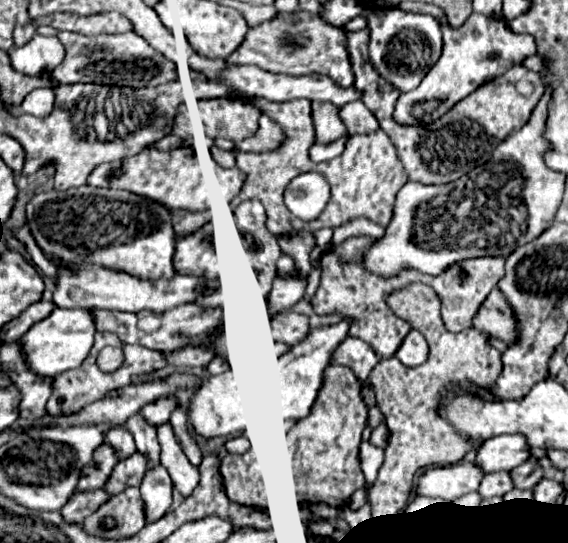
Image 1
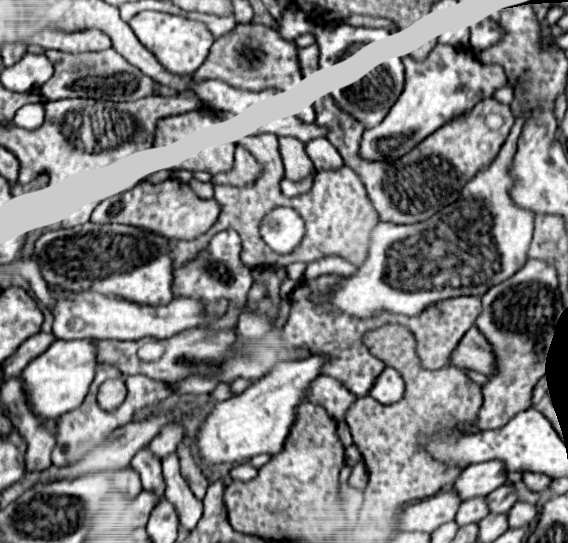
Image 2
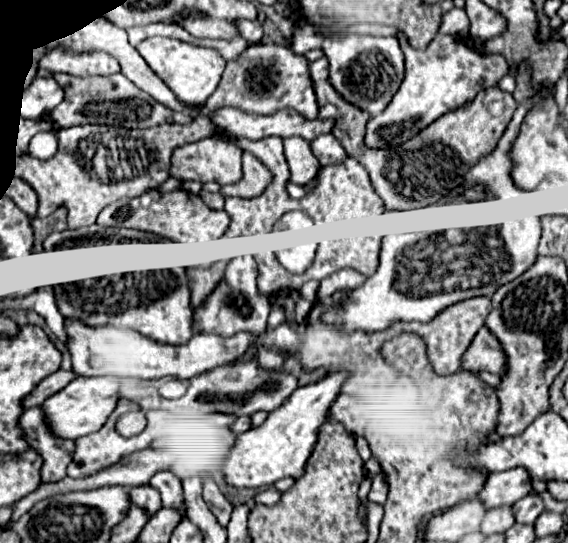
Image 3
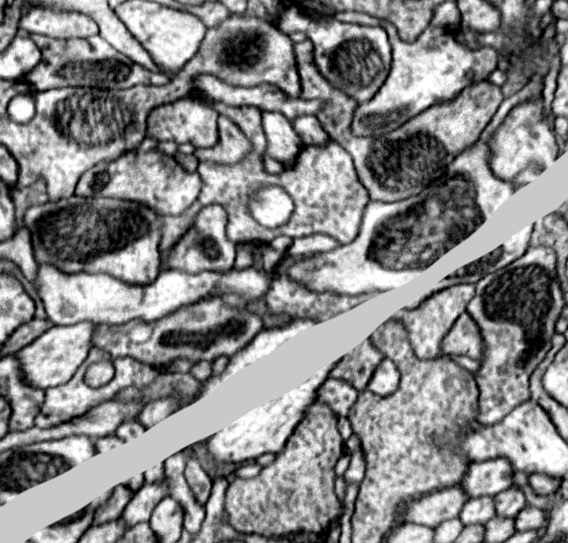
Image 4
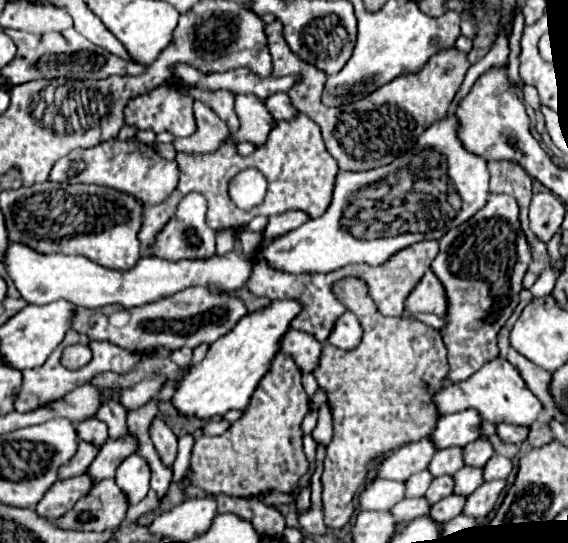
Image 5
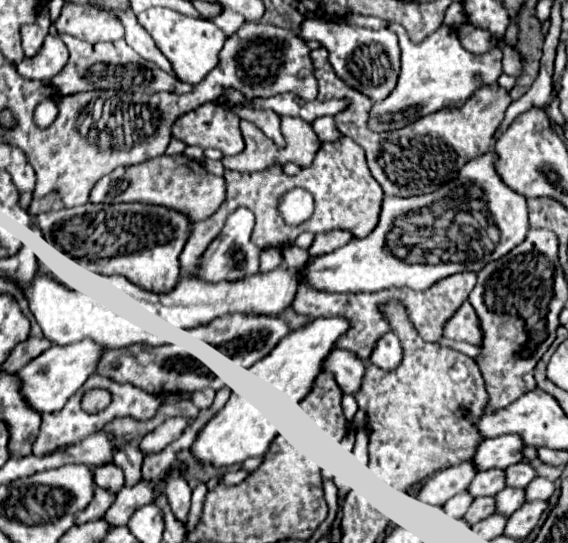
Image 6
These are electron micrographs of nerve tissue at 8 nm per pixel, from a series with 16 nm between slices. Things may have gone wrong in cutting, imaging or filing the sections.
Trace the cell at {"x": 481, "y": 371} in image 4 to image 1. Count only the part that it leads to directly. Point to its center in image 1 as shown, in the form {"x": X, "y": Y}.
{"x": 545, "y": 280}

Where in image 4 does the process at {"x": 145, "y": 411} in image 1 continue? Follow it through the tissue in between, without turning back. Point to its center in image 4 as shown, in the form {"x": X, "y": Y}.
{"x": 153, "y": 414}

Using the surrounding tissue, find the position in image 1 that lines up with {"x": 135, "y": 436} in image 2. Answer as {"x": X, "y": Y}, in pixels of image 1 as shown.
{"x": 130, "y": 400}

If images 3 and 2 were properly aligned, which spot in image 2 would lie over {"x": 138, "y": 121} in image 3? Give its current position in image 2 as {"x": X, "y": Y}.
{"x": 125, "y": 93}

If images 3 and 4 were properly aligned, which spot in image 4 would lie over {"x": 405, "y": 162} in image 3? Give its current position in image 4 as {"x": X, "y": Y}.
{"x": 390, "y": 153}

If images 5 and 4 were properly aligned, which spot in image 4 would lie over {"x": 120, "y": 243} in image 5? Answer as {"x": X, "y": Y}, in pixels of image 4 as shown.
{"x": 142, "y": 256}

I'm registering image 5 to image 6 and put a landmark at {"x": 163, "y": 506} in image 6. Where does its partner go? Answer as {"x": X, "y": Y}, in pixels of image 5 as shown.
{"x": 150, "y": 455}

